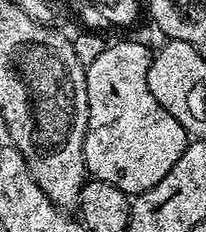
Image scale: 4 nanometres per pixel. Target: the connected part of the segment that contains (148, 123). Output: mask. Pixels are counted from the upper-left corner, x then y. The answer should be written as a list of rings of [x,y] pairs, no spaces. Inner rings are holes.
[[[128,39],[125,43],[109,42],[108,48],[93,63],[86,67],[86,97],[88,98],[88,128],[84,138],[84,166],[87,174],[94,179],[101,179],[118,189],[122,189],[129,197],[141,195],[149,191],[182,157],[188,148],[190,136],[158,101],[154,101],[154,93],[150,93],[148,70],[152,64],[153,52],[148,51],[144,43],[135,43]]]

